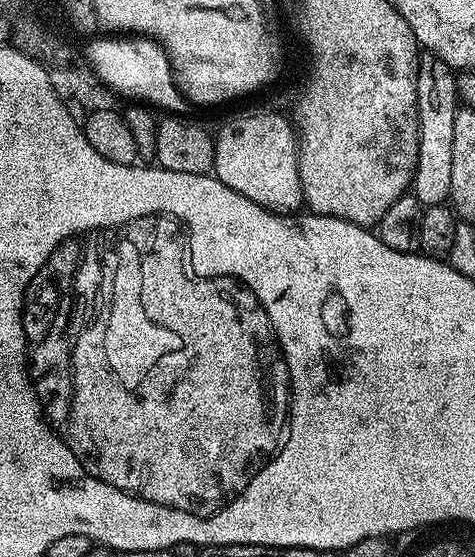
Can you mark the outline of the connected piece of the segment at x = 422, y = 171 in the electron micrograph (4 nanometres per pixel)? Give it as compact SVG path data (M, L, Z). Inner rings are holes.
M424 59L418 71L418 159L411 192L421 205L443 205L450 198L450 147L454 143L454 115L458 108L458 81L444 61Z

